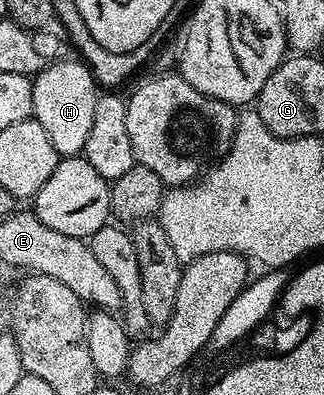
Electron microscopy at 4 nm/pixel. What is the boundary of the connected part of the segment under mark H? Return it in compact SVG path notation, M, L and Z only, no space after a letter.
M78 58L62 59L53 61L34 76L31 84L33 118L41 125L41 129L45 129L45 133L49 133L49 141L53 141L53 149L57 149L60 157L75 157L82 152L85 141L89 141L93 109L97 106L100 92L86 63Z

